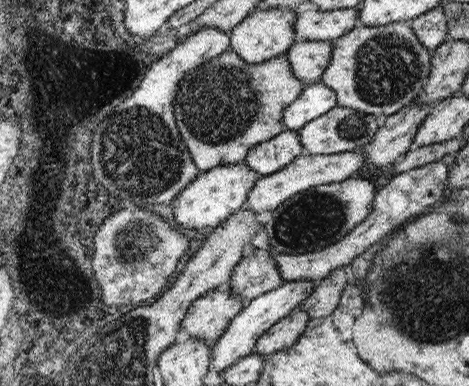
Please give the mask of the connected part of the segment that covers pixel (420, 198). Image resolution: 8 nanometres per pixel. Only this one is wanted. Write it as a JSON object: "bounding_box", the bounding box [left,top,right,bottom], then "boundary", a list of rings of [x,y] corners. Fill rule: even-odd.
{"bounding_box":[274,159,449,282],"boundary":[[[439,159],[399,173],[376,192],[375,204],[368,218],[352,228],[340,241],[315,252],[274,255],[284,282],[308,279],[320,281],[329,273],[333,273],[336,268],[350,264],[352,259],[363,254],[375,242],[382,242],[406,222],[421,216],[421,213],[430,205],[443,200],[443,192],[449,191],[448,172],[447,165]]]}

